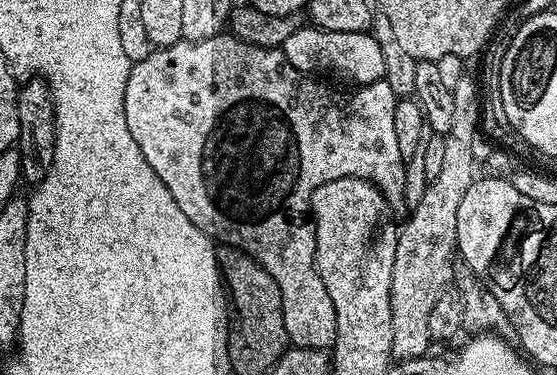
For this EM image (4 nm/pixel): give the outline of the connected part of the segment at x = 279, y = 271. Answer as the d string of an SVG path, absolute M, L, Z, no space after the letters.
M222 33L204 39L199 43L186 43L184 41L171 45L170 47L159 47L150 50L148 57L143 61L132 64L129 69L129 76L127 77L127 89L125 90L125 116L127 117L127 129L131 133L131 137L135 137L135 145L139 145L139 149L143 153L143 157L147 161L147 165L151 165L153 172L159 177L159 181L163 181L163 185L167 185L167 189L171 193L171 197L175 197L175 205L179 205L179 209L183 209L183 213L187 213L187 217L196 227L199 228L203 234L209 236L210 239L216 241L221 245L228 245L230 247L237 247L241 251L245 251L259 264L263 269L267 269L267 273L271 273L271 277L275 281L275 285L279 285L279 293L281 294L281 304L283 305L283 325L285 326L285 334L288 342L294 347L310 347L316 351L325 351L332 348L335 337L337 336L337 322L335 321L335 305L331 305L331 293L327 293L327 285L323 285L323 281L317 272L317 264L313 261L313 250L315 249L315 229L317 224L314 216L311 214L309 202L315 193L315 189L319 189L319 185L323 185L327 181L335 181L339 177L347 177L348 175L358 175L360 179L368 179L370 183L381 191L381 195L385 198L385 202L389 204L390 208L397 209L405 202L404 197L404 183L406 175L406 160L401 158L399 153L399 140L395 138L395 105L399 98L391 89L391 85L383 78L377 83L370 83L368 87L357 87L350 95L336 95L333 91L328 91L321 82L316 78L310 77L304 71L296 71L291 65L291 61L287 61L284 50L280 46L265 47L261 43L245 43L242 39L237 38L232 33Z

